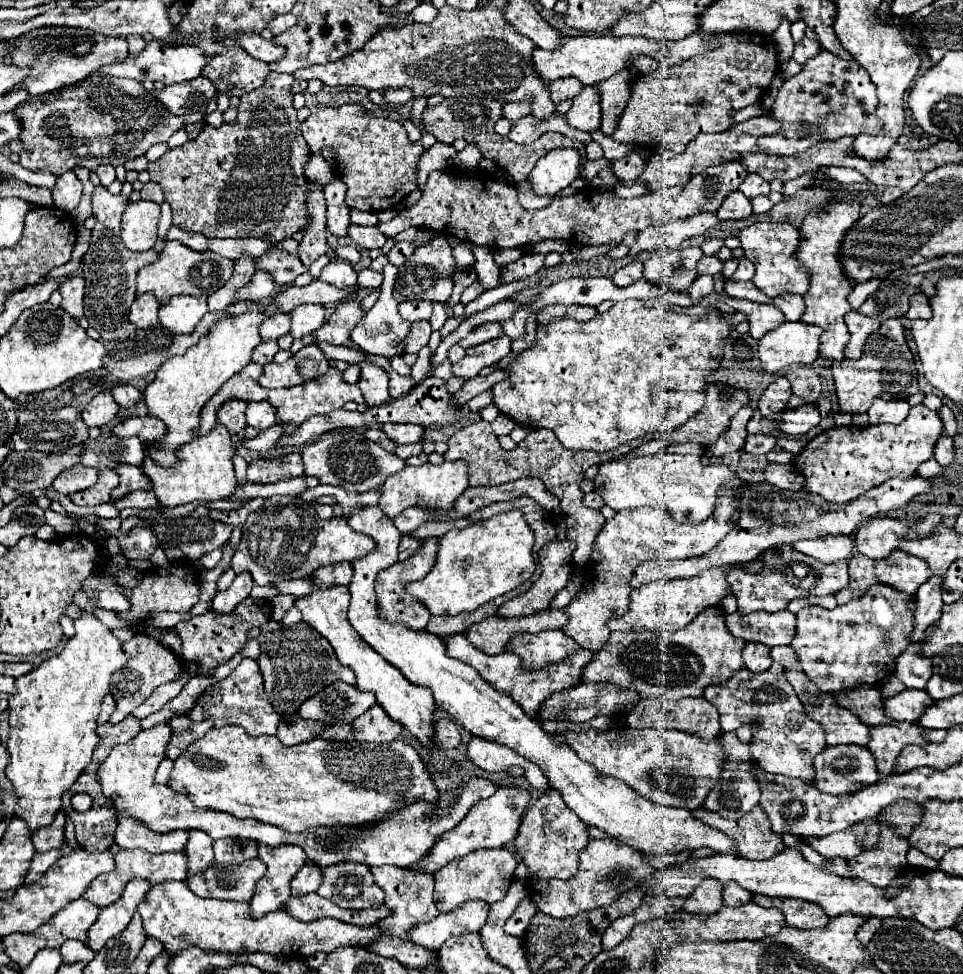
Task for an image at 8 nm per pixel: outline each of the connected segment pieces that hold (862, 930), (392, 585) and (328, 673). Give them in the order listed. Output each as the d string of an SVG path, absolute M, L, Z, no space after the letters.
M868 918L860 928L858 928L858 934L856 934L856 938L858 938L858 942L862 942L864 946L870 942L870 938L874 936L874 932L878 930L882 926L882 920L880 918Z
M426 538L426 542L422 544L422 548L408 560L404 562L396 562L392 564L390 568L382 570L378 576L376 576L376 596L378 596L378 614L382 620L388 620L388 622L400 622L404 626L410 626L412 630L424 630L426 628L426 622L430 618L430 612L416 602L416 598L408 596L404 592L404 586L412 580L420 580L424 578L434 562L436 562L436 550L438 550L438 538Z
M298 622L292 628L280 626L278 630L260 636L260 648L262 656L258 658L258 664L264 676L264 690L270 704L280 716L294 716L306 698L314 696L330 682L336 680L344 680L348 684L356 682L354 672L350 668L344 668L336 660L336 654L332 646L326 642L326 638L318 636L316 630L310 628L306 622Z

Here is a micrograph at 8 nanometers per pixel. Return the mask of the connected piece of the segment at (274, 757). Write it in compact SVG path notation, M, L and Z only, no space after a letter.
M238 726L212 728L208 734L182 752L176 758L174 770L170 774L170 788L176 792L188 794L190 800L200 808L212 808L218 812L228 812L236 818L256 818L268 824L274 824L286 832L304 832L312 826L352 826L352 824L370 824L380 820L384 814L394 812L416 800L436 802L438 790L432 780L430 768L418 756L418 752L394 740L388 744L370 744L370 742L328 742L314 738L296 746L282 746L276 736L258 736L252 738Z

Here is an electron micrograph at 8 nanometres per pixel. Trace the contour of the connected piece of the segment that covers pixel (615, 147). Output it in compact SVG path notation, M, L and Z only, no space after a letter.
M596 130L590 135L591 138L594 138L594 140L600 144L600 146L604 146L604 149L602 149L604 157L609 161L626 156L626 154L628 154L632 148L634 148L634 150L638 150L638 152L640 152L640 154L646 158L646 154L644 154L644 150L642 150L642 148L638 148L638 146L634 144L622 144L618 141L614 141L612 138L610 138L610 136L606 136L600 130Z

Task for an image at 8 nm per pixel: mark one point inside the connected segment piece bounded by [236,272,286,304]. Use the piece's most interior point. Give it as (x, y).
(261, 288)

